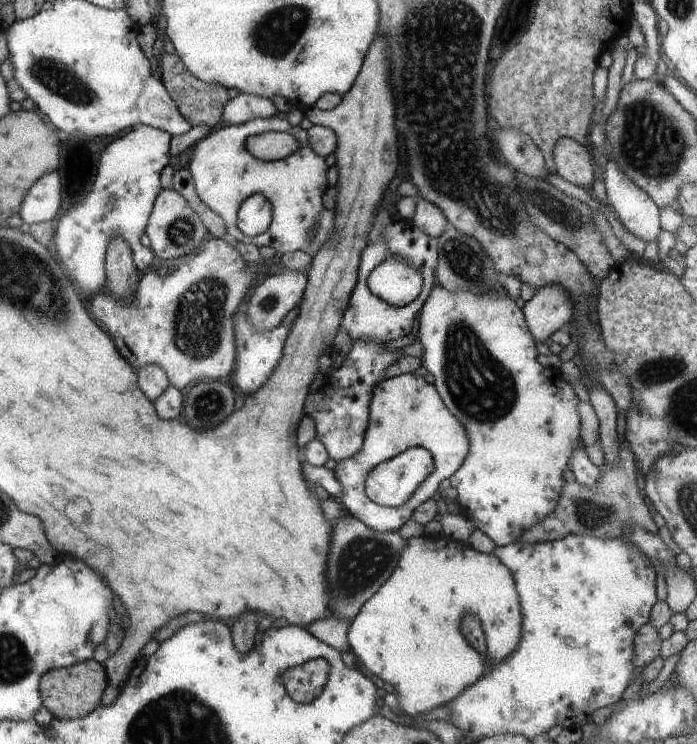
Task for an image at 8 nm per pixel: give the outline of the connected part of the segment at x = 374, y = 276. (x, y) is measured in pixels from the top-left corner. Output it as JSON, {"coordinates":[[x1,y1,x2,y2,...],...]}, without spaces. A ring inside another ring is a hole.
{"coordinates":[[392,254,369,274,367,283,374,296,394,308,414,302,423,286,418,269]]}

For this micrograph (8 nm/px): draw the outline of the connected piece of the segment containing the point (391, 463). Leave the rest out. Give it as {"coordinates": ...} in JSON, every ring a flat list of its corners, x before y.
{"coordinates":[[422,447,409,448,402,454,372,468,369,479,364,482,366,496,379,508,398,509,402,504,406,504,408,498,414,494,414,490,422,485,432,470,434,470,434,462,428,450]]}

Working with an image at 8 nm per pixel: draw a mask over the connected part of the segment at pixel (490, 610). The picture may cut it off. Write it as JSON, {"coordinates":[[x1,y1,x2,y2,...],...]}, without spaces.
{"coordinates":[[422,534,407,540,392,578,360,608,348,630,348,644,365,670,392,686,402,710,412,718,421,719,422,714,450,704,466,688,482,680,482,676,490,672,490,666,504,660,518,646,520,622,516,584,505,564,492,553,476,551,468,542,454,540,450,535,433,538]]}

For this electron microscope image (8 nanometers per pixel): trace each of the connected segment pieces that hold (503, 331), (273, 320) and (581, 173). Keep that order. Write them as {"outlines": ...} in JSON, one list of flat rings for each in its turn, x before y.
{"outlines":[[[434,286,430,296,426,298,419,320,419,339,424,347,424,353,421,356,422,366,426,368,428,374,434,376,433,385,436,387,444,406,452,413,454,418,466,428,468,440,470,440,470,448,468,448,468,456,462,462,462,466,450,478,450,486,456,489,456,502,460,507,460,514,464,517,474,520,476,529,484,532,490,540,497,546,508,546,509,544,520,543,520,536,524,530,532,528,534,524,546,520,546,516,550,516,560,500,560,492,567,483,564,480,564,473,570,468,570,460,574,456,576,448,582,448,583,441,580,437,580,416,578,414,578,397,574,393,569,382,565,381,559,369,544,367,536,360,539,355,537,351,536,340,532,338,526,319,522,312,522,307,517,306,514,299,505,290,500,292,482,292,482,296,476,296,474,292,450,292,444,287]],[[284,269,284,272,268,275,250,291,248,320,260,330,274,330,280,326,286,314,300,306,308,278,302,271]],[[562,138,554,146,553,157,557,174,566,182,580,188,593,184,595,163,589,148,578,144,578,141]]]}

